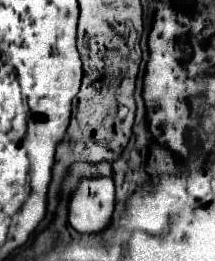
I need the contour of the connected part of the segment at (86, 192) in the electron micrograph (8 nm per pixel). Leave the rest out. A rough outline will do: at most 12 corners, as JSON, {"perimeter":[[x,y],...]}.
{"perimeter":[[112,177],[86,179],[70,201],[78,233],[102,233],[112,221]]}

